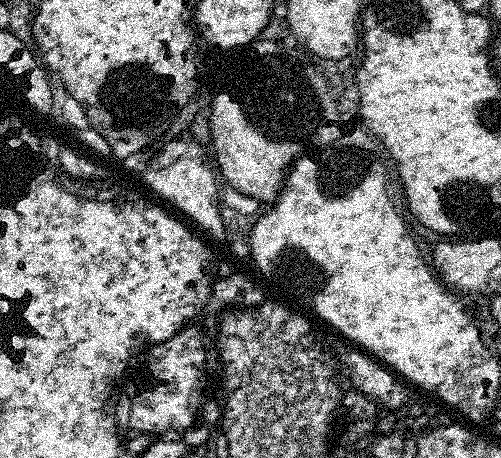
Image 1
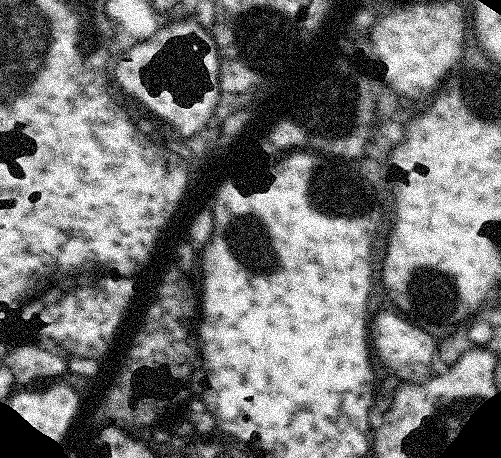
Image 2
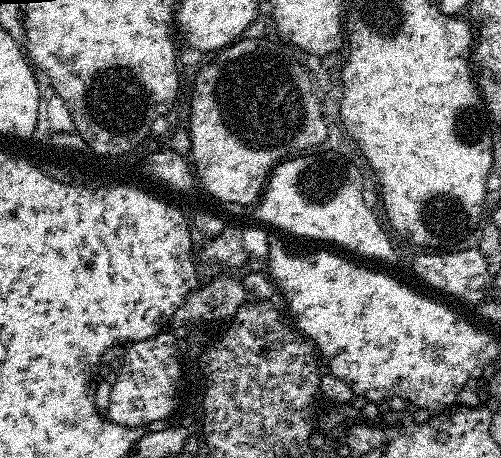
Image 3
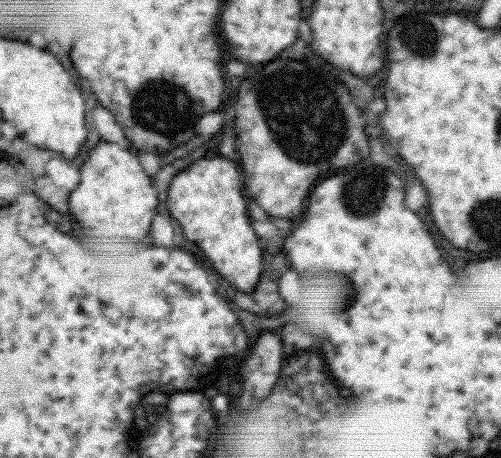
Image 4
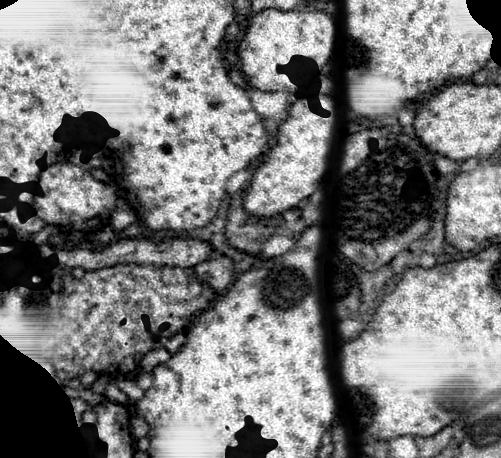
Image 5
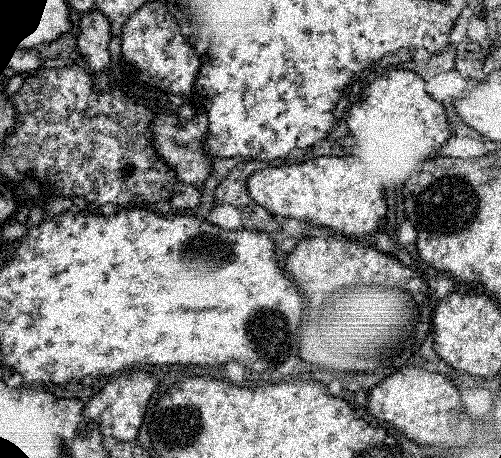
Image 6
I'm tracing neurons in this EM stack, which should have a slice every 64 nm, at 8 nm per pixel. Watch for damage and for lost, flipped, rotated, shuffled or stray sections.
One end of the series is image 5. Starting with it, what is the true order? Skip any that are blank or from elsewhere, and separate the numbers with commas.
5, 4, 6, 3, 1, 2

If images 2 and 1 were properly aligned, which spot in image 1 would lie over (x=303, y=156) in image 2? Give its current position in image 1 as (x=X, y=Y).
(x=300, y=159)

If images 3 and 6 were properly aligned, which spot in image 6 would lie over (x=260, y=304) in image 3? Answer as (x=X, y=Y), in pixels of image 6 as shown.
(x=174, y=191)

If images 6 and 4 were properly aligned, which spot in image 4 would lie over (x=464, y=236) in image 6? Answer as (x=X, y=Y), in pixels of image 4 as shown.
(x=177, y=75)

